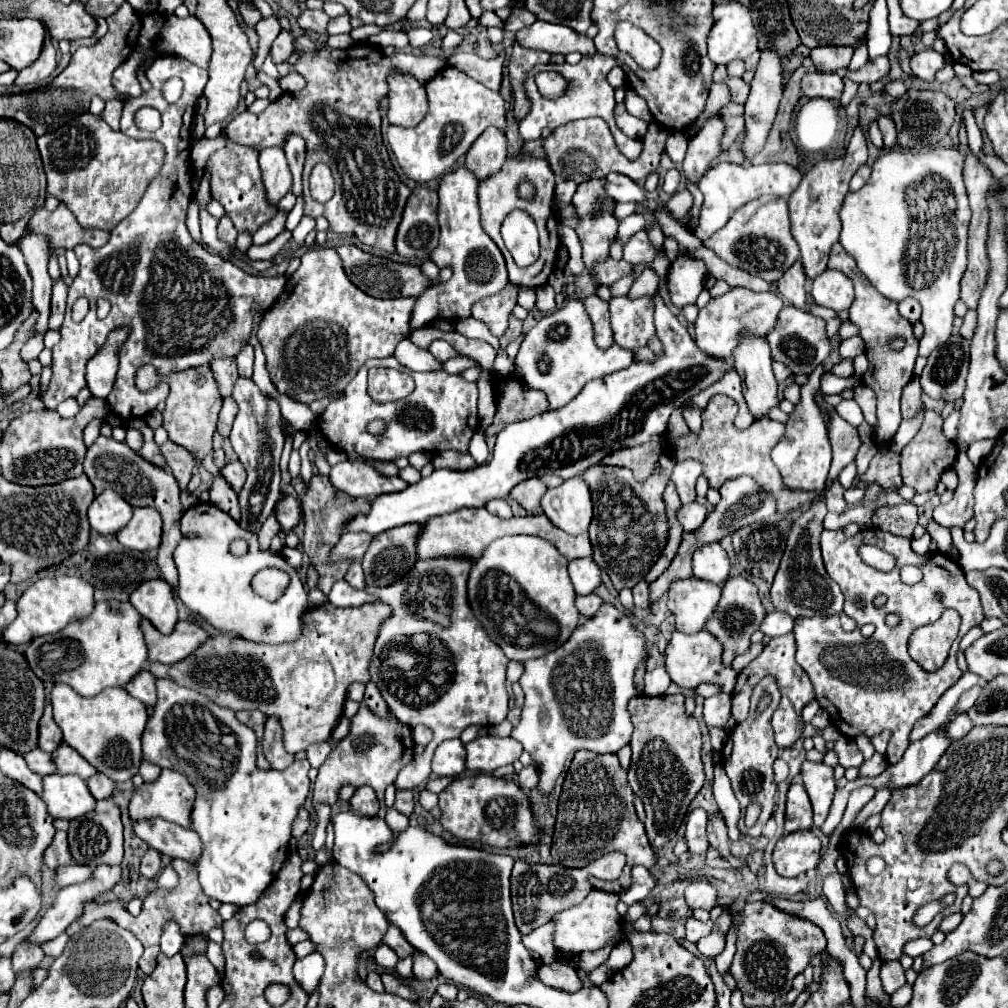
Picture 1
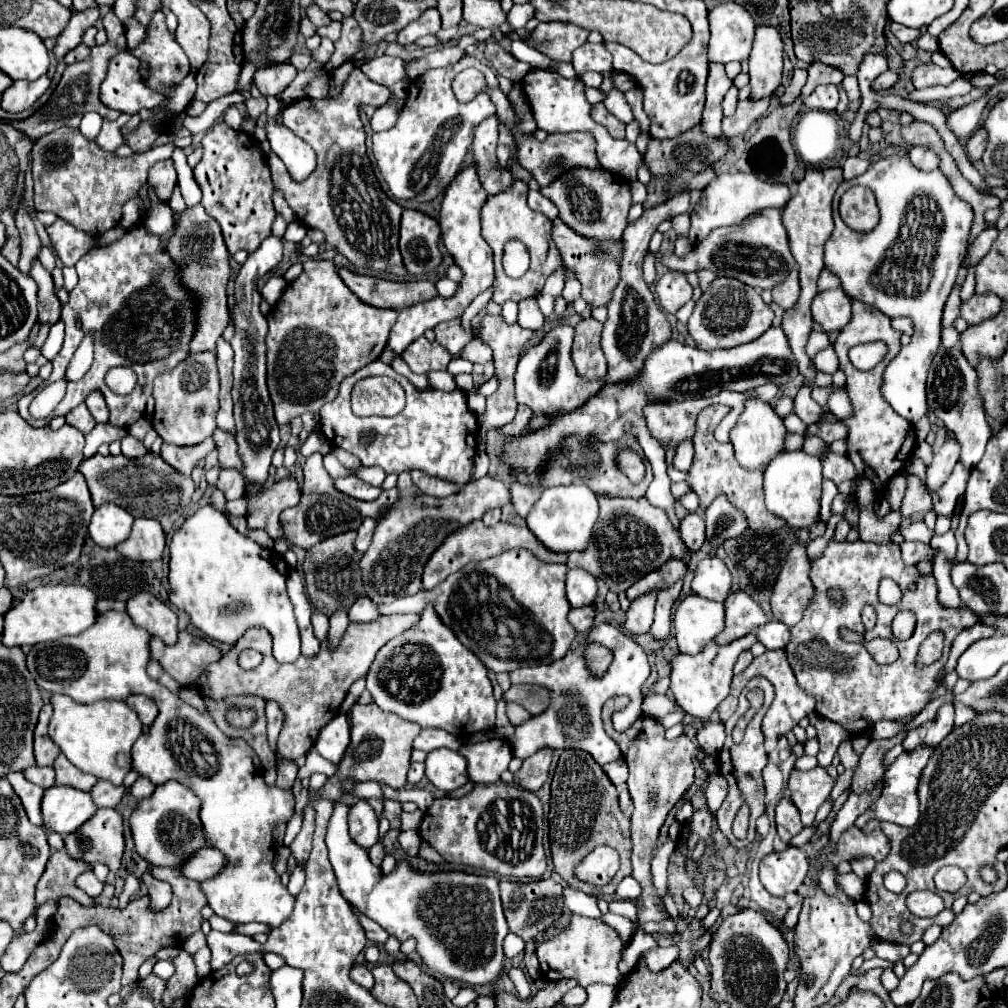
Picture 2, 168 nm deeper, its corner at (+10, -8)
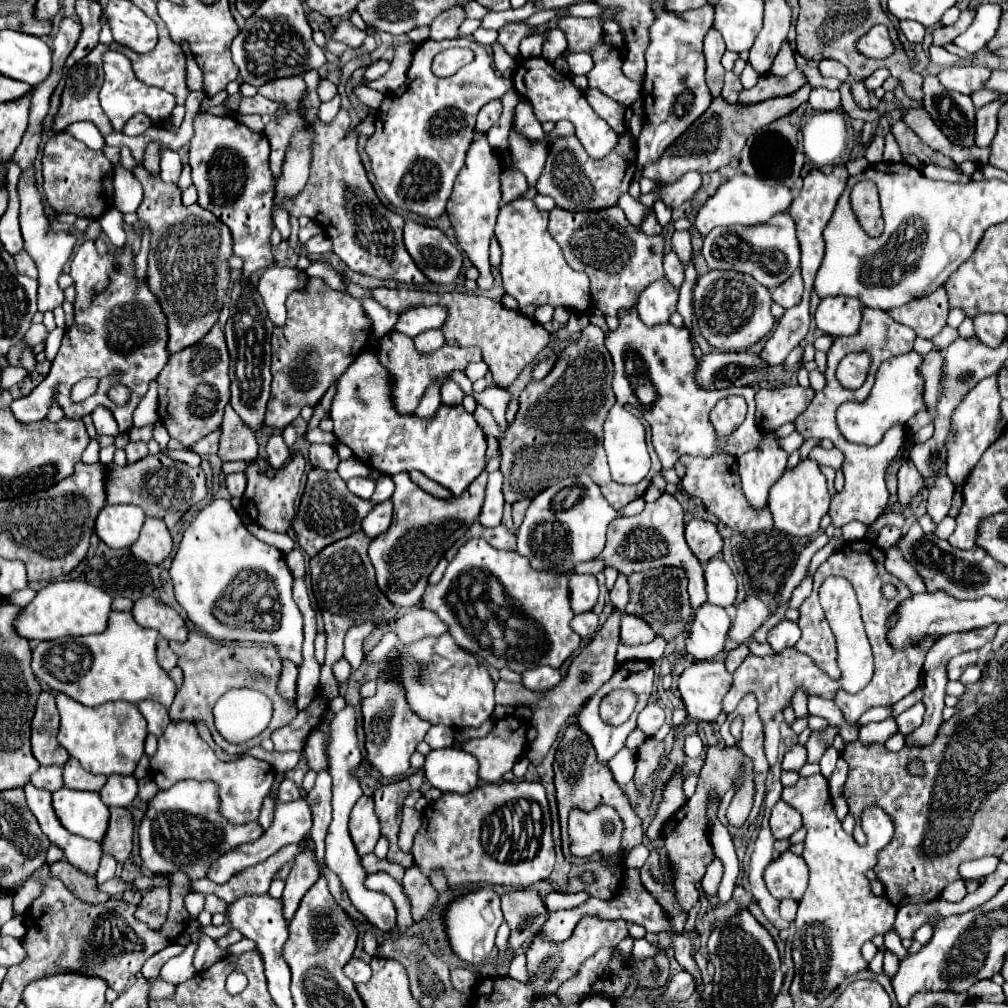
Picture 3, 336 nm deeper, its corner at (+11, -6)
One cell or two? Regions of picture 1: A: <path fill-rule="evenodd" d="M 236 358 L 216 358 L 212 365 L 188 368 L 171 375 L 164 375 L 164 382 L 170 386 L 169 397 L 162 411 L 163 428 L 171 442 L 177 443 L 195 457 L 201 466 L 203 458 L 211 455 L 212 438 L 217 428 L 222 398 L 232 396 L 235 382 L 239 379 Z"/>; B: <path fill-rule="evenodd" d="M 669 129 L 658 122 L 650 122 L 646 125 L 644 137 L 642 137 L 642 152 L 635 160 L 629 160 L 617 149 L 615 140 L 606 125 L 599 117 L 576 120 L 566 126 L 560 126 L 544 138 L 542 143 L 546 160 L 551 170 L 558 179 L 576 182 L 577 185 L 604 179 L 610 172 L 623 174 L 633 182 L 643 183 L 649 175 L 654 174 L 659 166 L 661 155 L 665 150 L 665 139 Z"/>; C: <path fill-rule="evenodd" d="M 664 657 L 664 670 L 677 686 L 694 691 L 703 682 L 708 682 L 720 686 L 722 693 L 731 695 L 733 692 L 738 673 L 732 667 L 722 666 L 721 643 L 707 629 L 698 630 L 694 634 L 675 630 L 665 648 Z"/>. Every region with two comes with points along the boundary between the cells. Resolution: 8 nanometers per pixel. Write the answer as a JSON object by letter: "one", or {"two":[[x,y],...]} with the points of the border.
{"A":{"two":[[210,365],[213,378],[222,397]]},"B":"one","C":"one"}

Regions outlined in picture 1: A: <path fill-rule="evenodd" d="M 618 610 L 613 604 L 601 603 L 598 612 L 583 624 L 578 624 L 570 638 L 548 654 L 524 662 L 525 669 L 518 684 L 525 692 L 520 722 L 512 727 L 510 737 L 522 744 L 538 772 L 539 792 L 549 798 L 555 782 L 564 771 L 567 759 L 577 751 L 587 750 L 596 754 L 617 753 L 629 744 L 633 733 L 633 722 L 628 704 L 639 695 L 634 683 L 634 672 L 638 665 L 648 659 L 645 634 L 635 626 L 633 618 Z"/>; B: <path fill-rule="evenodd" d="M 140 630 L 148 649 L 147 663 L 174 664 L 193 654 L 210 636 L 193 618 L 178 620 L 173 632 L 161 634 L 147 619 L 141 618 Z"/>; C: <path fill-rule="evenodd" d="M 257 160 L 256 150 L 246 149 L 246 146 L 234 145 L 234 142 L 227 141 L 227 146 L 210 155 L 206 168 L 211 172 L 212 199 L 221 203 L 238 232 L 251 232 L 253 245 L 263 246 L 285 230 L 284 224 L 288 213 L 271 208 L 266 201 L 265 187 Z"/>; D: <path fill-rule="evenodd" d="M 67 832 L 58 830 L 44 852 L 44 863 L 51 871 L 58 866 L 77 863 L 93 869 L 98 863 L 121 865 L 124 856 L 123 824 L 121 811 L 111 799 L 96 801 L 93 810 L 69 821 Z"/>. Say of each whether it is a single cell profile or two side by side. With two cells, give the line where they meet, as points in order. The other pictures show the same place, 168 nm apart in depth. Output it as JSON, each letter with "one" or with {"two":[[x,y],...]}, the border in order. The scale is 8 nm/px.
{"A":"one","B":"one","C":{"two":[[278,209],[265,221],[252,235]]},"D":{"two":[[66,832],[67,847],[72,862]]}}

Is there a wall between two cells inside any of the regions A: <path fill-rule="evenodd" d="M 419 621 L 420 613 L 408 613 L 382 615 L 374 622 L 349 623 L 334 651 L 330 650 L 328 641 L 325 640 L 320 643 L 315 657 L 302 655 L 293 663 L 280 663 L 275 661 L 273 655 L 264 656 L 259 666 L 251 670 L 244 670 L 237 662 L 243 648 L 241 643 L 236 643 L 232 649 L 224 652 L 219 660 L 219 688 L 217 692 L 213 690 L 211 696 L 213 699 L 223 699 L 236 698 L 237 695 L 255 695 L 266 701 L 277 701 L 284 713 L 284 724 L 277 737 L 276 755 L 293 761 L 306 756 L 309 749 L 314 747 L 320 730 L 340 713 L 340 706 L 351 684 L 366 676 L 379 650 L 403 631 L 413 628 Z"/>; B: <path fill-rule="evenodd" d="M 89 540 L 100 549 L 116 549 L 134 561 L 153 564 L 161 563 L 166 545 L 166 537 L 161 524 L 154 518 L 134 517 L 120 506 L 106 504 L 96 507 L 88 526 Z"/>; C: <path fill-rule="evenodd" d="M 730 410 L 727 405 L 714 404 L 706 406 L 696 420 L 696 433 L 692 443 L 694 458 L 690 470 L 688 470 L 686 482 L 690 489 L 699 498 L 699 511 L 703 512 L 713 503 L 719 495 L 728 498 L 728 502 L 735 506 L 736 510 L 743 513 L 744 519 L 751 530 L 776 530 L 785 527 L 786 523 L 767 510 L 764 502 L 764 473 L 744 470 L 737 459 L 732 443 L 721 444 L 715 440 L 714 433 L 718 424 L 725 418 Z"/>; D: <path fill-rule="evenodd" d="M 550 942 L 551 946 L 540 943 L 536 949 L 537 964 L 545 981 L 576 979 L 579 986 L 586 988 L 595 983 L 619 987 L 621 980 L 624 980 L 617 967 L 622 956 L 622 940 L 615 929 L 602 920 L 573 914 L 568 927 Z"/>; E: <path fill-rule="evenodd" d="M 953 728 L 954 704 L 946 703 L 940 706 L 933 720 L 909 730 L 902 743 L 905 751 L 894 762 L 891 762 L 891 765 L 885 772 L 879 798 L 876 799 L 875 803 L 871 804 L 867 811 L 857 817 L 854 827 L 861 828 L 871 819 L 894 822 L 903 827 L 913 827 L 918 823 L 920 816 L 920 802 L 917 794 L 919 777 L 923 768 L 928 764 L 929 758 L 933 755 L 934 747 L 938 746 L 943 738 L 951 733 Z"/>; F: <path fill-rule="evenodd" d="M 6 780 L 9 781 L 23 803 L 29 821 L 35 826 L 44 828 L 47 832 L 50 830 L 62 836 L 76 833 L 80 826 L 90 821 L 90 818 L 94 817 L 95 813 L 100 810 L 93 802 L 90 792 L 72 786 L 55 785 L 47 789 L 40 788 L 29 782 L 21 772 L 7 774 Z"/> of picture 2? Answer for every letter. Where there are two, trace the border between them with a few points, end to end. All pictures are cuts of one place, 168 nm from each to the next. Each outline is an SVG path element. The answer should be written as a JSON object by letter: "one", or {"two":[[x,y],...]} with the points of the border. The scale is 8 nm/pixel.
{"A":"one","B":{"two":[[134,517],[130,533],[116,548]]},"C":"one","D":"one","E":{"two":[[933,747],[928,743],[920,742],[911,750],[905,751]]},"F":{"two":[[45,789],[41,799],[40,810],[43,823],[49,829]]}}

